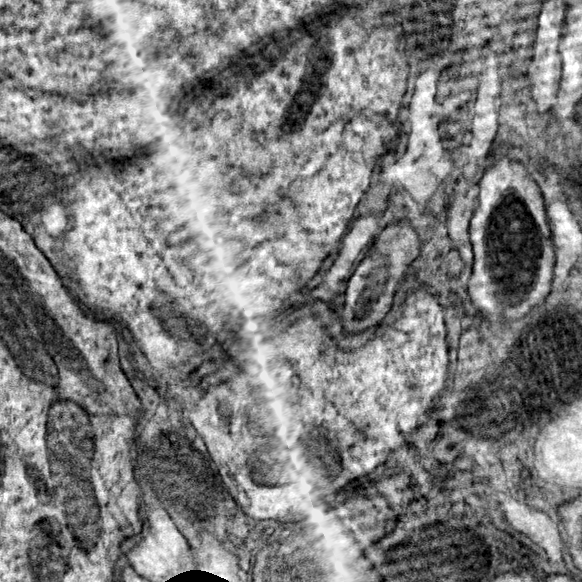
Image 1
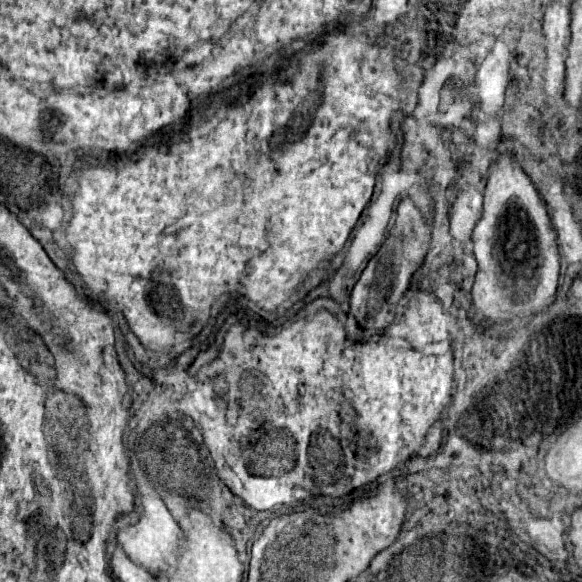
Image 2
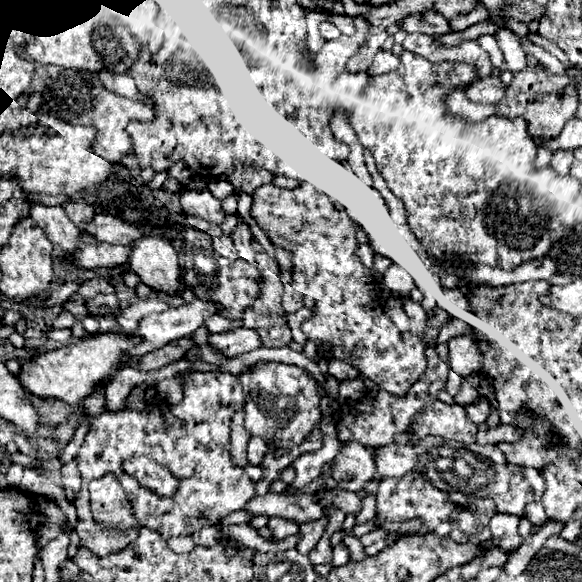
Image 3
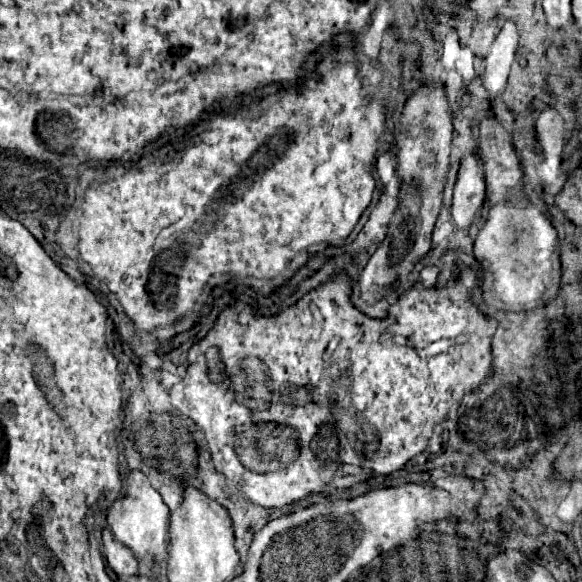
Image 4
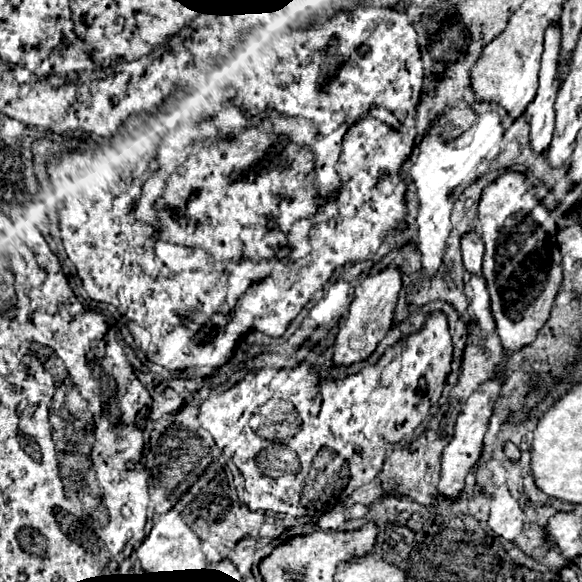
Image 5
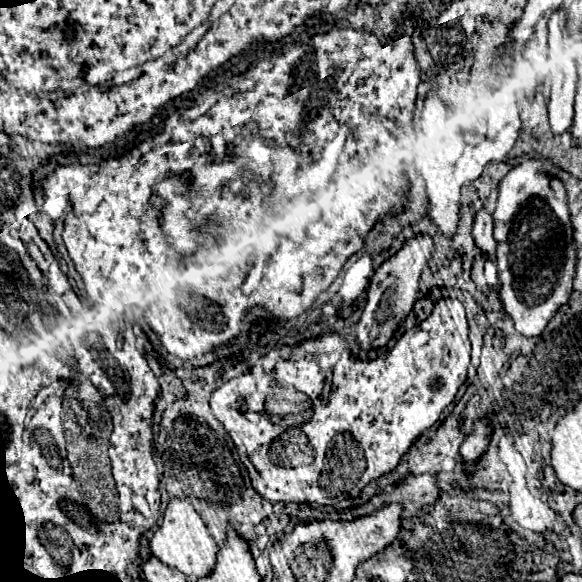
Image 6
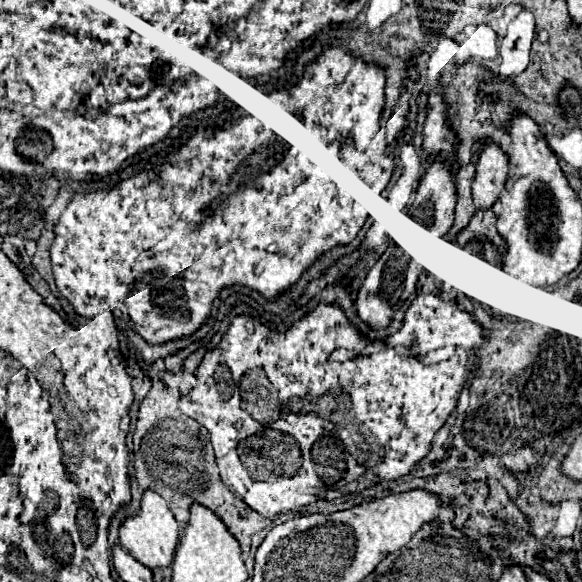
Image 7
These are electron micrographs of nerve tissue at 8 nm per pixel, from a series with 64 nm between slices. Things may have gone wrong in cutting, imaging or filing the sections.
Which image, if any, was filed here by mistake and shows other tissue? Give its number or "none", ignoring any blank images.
3

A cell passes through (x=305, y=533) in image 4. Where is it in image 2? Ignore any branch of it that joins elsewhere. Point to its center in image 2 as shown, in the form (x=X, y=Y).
(x=297, y=568)

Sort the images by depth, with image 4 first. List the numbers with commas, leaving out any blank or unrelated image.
4, 7, 2, 1, 6, 5

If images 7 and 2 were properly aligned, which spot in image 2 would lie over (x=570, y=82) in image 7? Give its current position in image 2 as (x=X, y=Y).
(x=548, y=106)

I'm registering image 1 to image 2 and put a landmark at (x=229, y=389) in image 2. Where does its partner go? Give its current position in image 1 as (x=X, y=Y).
(x=233, y=397)

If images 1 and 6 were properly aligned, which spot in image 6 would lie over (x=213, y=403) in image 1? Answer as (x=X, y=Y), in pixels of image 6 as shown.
(x=229, y=383)

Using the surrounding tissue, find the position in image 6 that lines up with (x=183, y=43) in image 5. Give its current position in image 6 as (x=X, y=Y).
(x=170, y=49)

